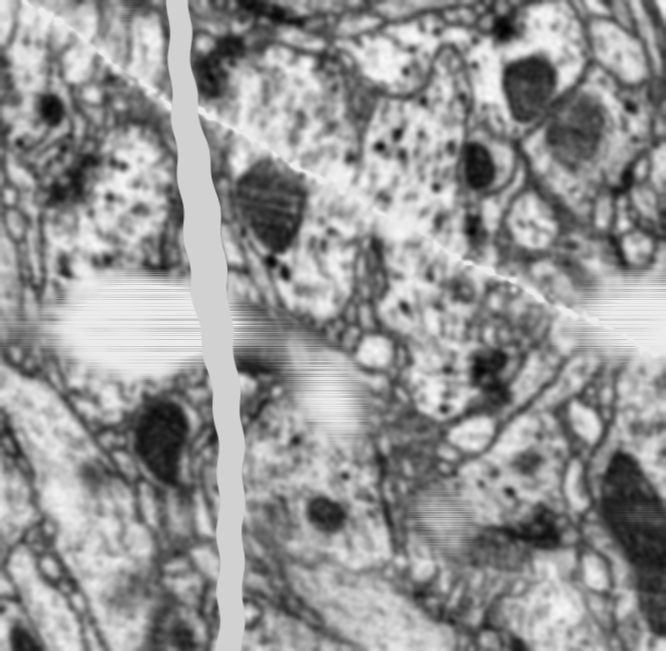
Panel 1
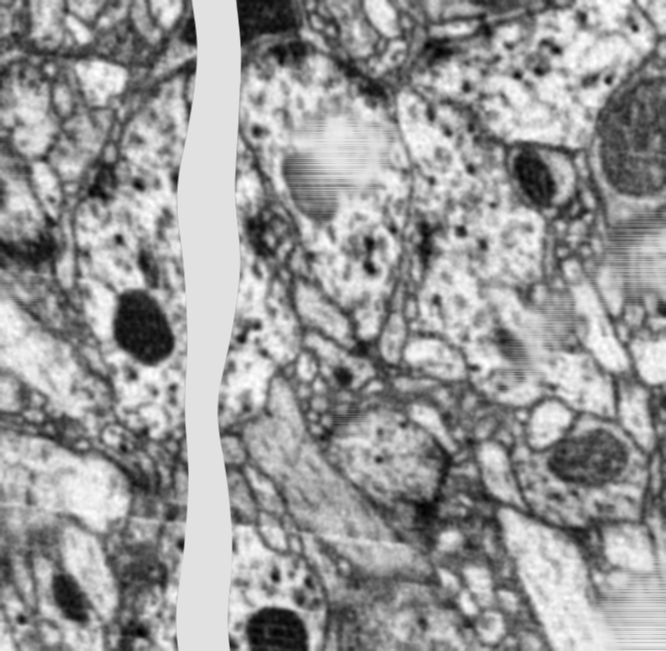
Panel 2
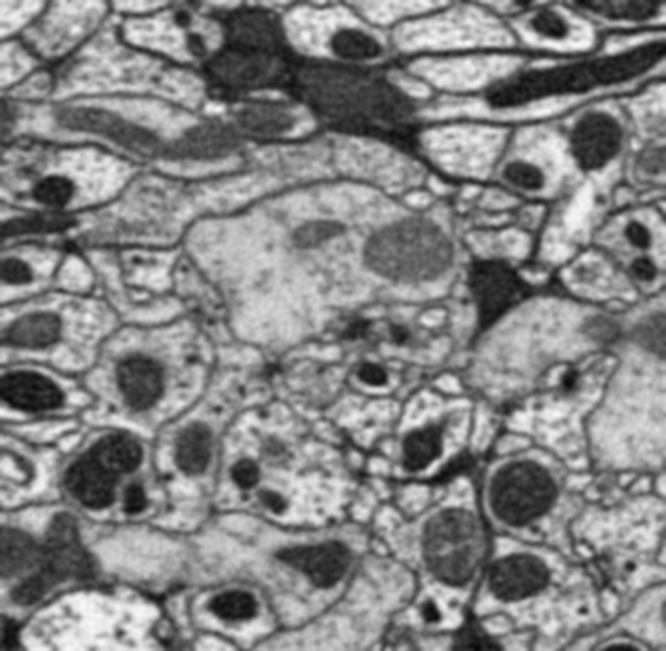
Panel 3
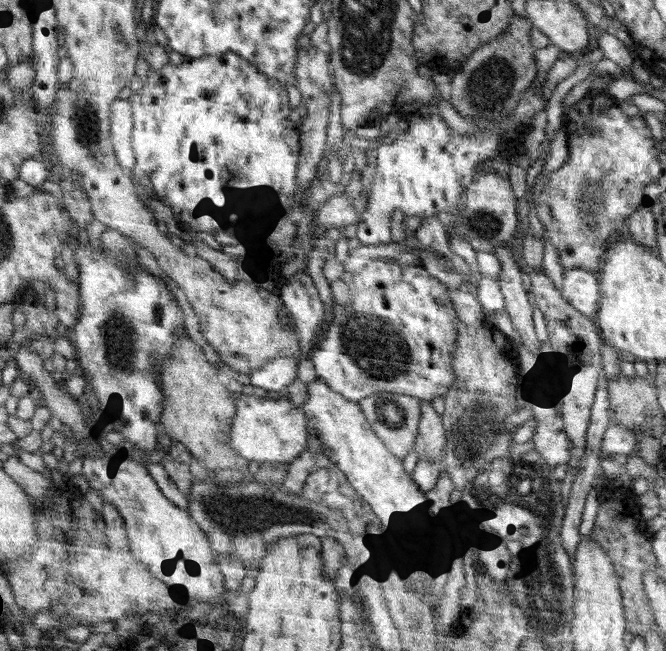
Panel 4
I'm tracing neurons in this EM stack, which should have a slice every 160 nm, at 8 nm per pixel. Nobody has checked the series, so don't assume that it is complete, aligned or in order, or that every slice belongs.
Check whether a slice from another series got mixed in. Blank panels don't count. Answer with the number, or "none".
3

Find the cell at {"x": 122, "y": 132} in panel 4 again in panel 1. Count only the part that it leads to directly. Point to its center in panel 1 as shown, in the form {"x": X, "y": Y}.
{"x": 78, "y": 66}

